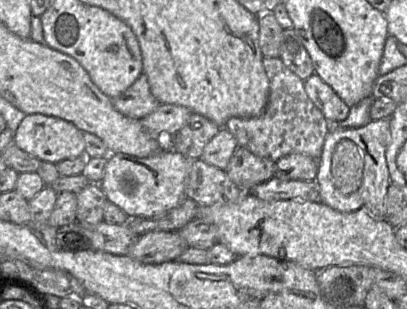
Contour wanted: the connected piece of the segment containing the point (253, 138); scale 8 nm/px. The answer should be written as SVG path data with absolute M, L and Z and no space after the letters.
M264 57L263 66L270 82L267 105L257 117L230 118L225 127L236 137L238 146L277 162L281 157L301 153L319 159L331 123L307 95L304 81L285 66L280 58Z

